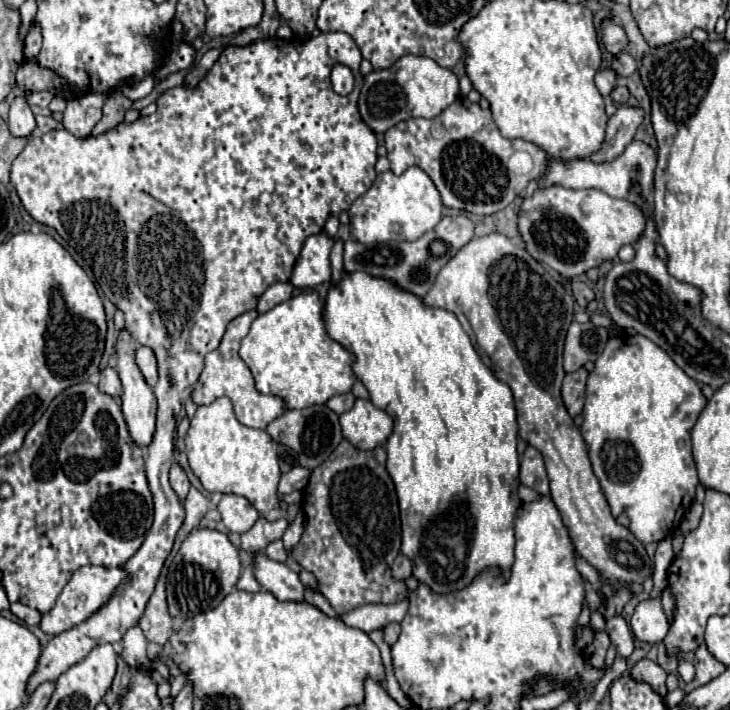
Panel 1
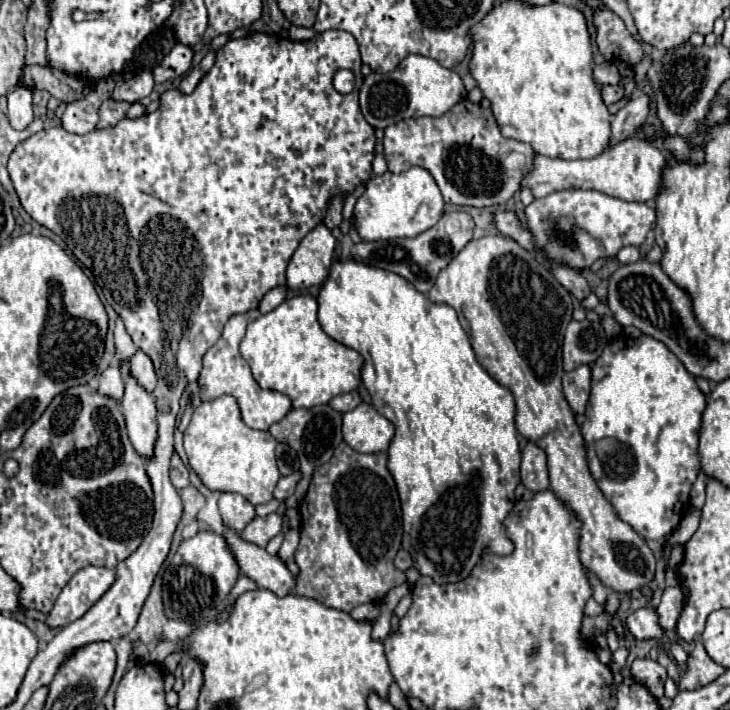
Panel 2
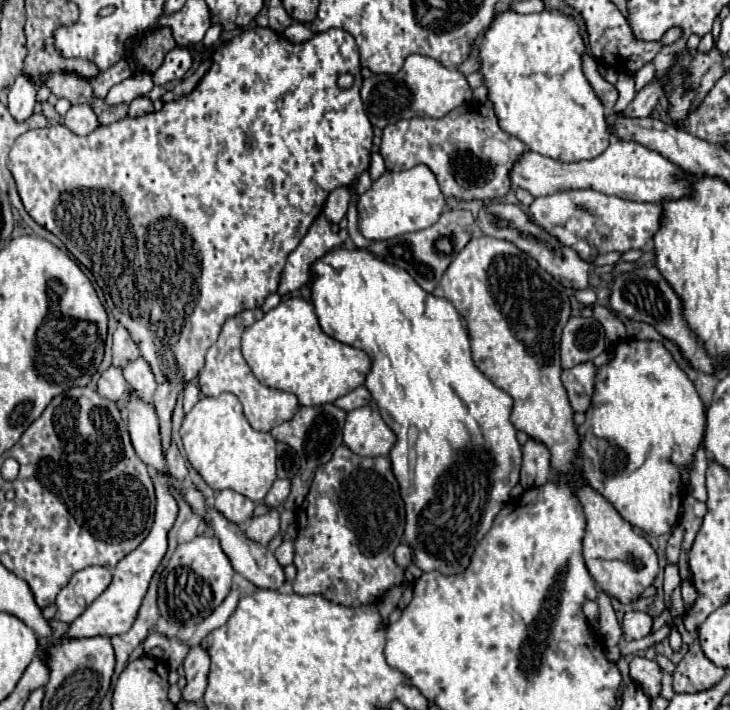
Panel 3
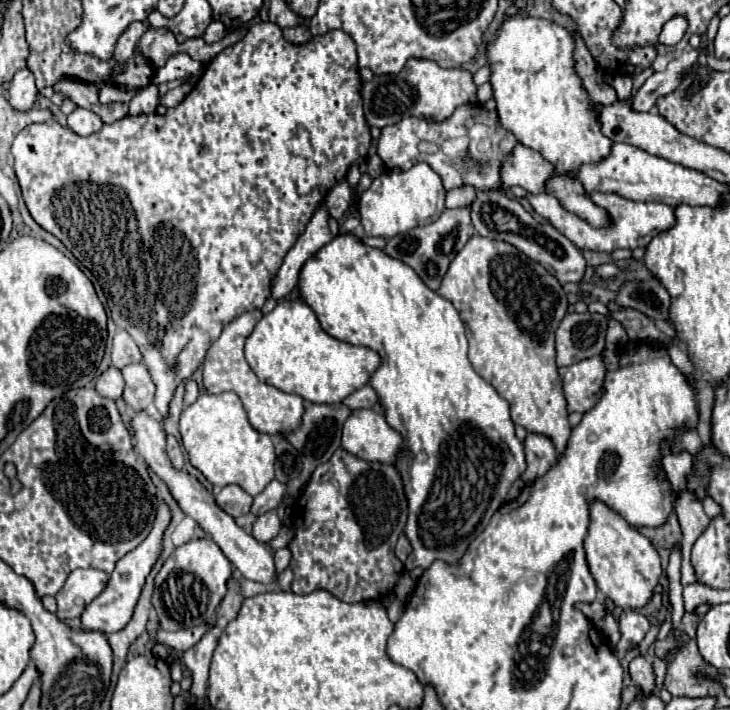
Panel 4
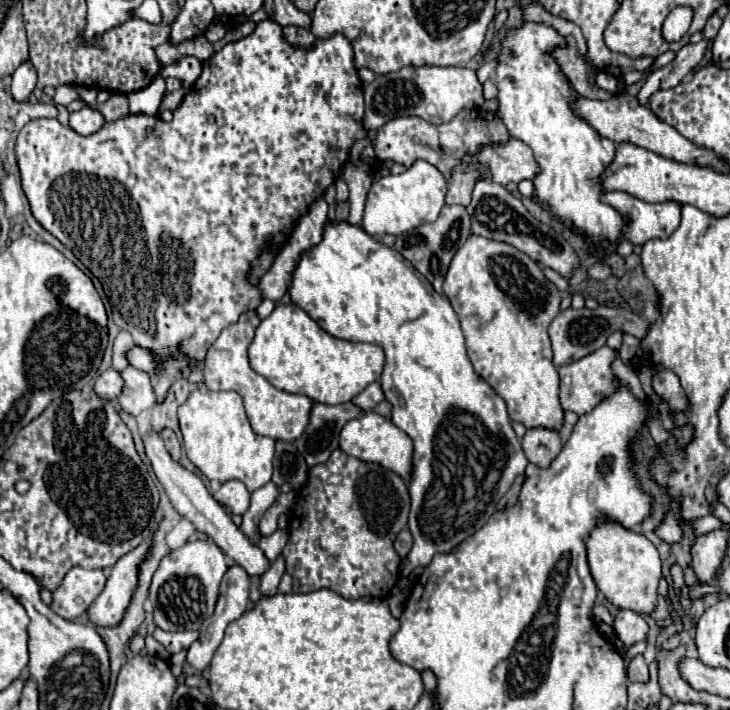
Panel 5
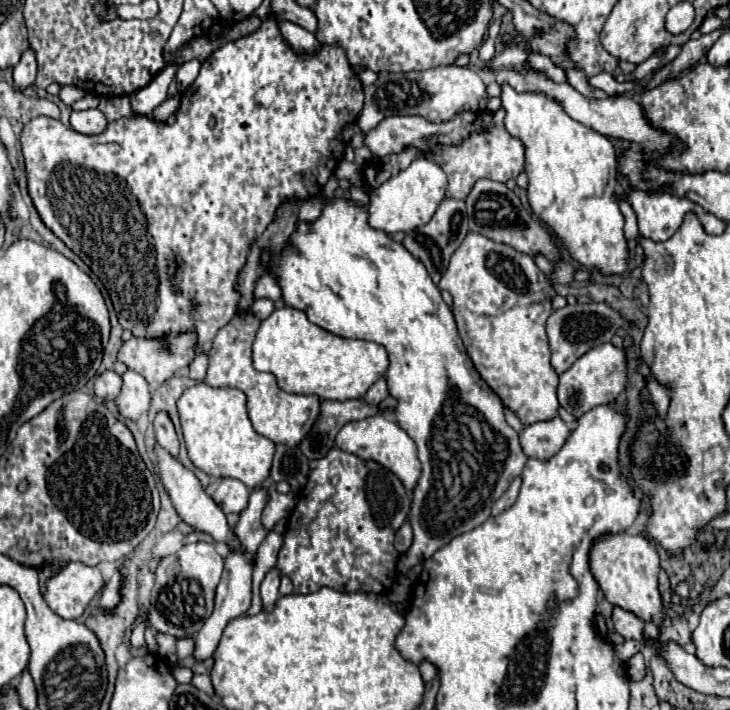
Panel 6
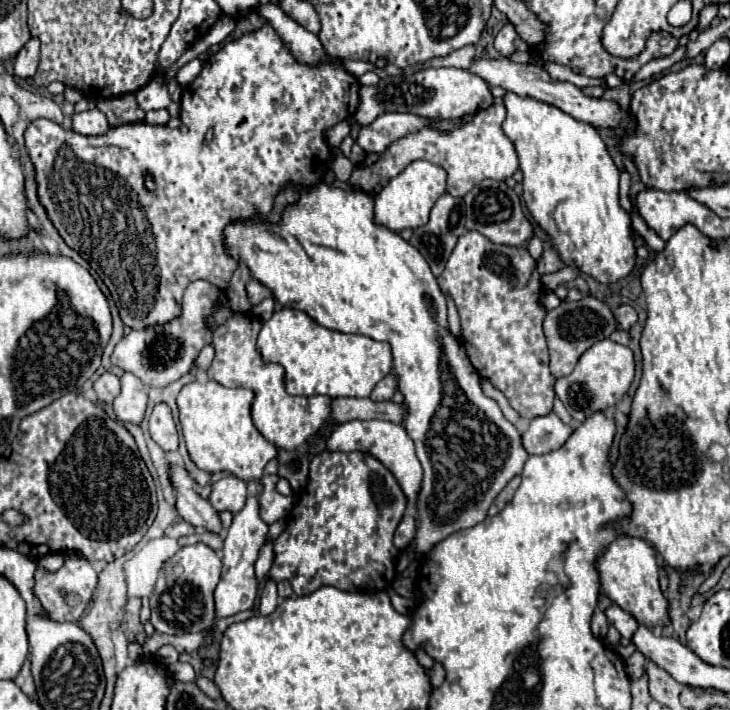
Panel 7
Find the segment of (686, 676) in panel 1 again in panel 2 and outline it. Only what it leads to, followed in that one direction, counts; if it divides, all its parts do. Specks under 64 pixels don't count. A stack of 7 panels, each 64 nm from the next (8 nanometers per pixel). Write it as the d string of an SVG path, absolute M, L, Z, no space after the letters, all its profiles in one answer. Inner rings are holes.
M672 642L670 652L672 652L672 656L676 658L676 666L678 666L678 670L684 672L684 664L688 664L688 652L686 652L678 642Z

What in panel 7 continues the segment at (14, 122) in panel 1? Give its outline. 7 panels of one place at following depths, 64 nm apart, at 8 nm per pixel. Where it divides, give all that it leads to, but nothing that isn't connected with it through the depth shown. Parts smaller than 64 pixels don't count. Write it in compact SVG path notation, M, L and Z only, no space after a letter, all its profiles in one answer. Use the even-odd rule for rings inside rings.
M30 38L28 44L18 52L16 56L16 62L14 62L14 74L16 78L32 78L36 74L36 68L38 68L38 58L40 58L40 48L38 48L38 40Z

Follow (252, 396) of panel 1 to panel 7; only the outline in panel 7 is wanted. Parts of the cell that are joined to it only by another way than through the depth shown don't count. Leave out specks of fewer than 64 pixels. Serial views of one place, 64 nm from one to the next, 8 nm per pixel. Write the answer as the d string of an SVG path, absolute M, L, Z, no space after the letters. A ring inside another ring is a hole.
M234 314L222 326L214 330L212 346L216 356L208 368L208 378L216 380L226 388L248 388L254 392L252 420L258 432L270 440L276 448L294 450L308 442L330 416L328 396L290 396L284 390L284 372L278 364L262 364L256 352L256 336L262 328L260 318L254 314Z

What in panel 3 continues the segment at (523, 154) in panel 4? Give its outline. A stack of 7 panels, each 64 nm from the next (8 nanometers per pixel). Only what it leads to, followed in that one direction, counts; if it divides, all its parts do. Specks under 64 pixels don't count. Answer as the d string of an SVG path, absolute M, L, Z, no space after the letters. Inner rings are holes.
M632 140L610 142L606 152L602 152L594 160L580 160L580 162L560 162L528 150L524 152L522 160L514 166L510 178L514 190L524 188L534 198L572 190L572 188L590 188L602 194L612 194L634 202L662 202L662 200L680 198L692 190L686 174L678 166L666 160L660 152L650 150Z

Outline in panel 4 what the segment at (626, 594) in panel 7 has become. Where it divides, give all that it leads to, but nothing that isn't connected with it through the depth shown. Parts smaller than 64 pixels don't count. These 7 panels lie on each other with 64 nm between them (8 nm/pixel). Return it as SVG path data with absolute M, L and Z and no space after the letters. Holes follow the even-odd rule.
M590 500L590 528L584 540L588 568L598 588L620 608L642 608L662 574L660 558L646 536L600 500Z

